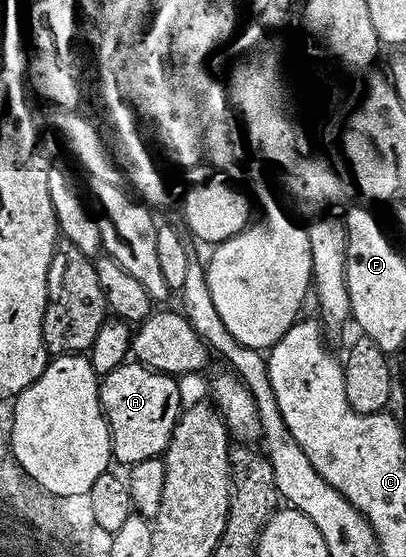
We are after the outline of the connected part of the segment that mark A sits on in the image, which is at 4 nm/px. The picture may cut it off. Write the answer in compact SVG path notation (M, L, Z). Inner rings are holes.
M126 360L109 374L103 375L99 379L99 384L100 407L104 409L104 415L110 428L113 459L117 463L121 462L121 467L127 468L138 464L138 460L161 457L164 449L170 444L170 436L174 432L182 409L176 378L171 374L164 374L160 370L152 370L149 366L143 366L141 362Z

